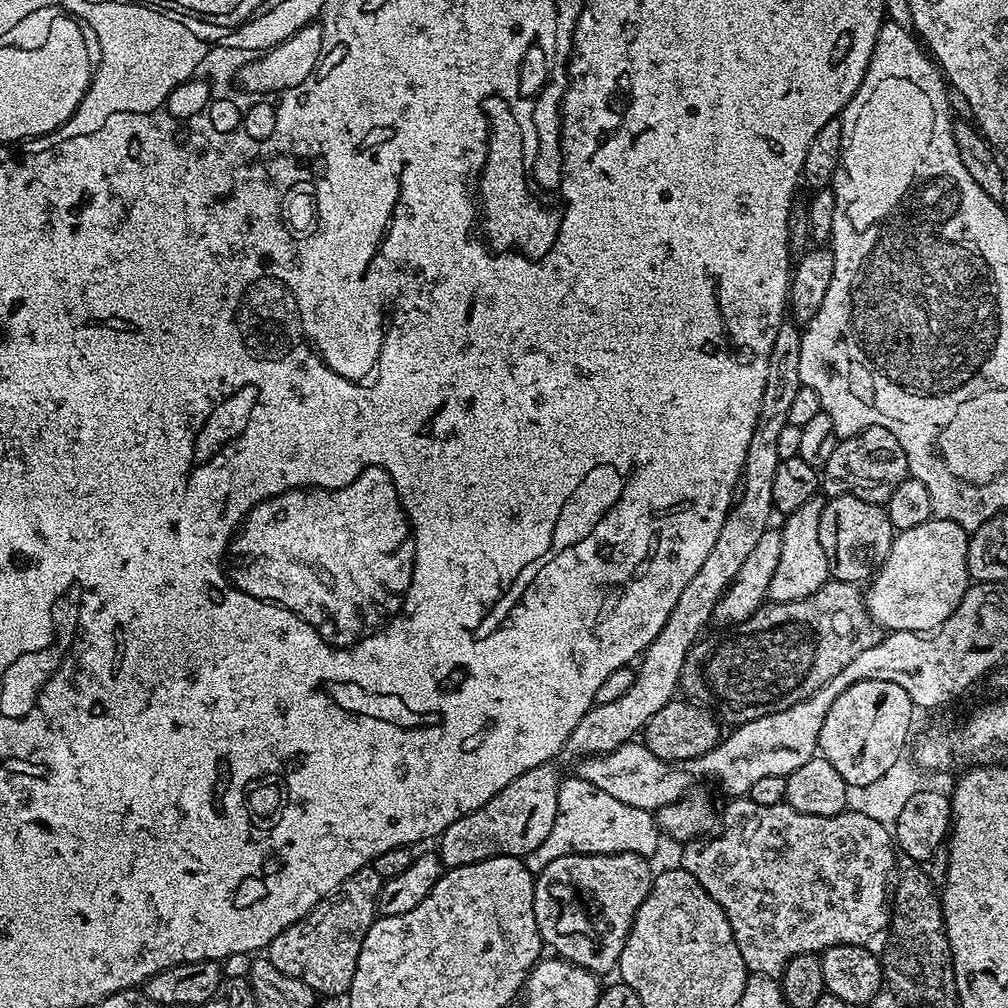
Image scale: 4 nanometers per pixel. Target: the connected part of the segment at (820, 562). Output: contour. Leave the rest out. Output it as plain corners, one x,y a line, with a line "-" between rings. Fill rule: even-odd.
817,496
810,503
787,515
787,522
780,530
782,555
768,587
768,597
773,603
801,600
828,582
829,563
826,562
826,552
822,548
821,539
818,538
818,524
821,521
823,505
823,499

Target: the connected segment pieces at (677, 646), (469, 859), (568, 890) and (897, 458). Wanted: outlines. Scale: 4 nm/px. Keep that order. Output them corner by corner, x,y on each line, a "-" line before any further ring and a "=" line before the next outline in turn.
785,322
780,325
778,335
774,338
774,350
770,350
770,366
766,370
766,390
762,390
762,406
758,410
758,422
754,434
750,434
750,446
746,450
742,487
735,497
732,509
728,511
728,517
722,530
718,530
718,538
714,541
714,546
711,548
706,562
702,562
698,574
694,574
694,578
690,578
686,590
682,590
682,595
678,597
678,606
674,606
670,618
666,618
666,626
662,626
662,630
654,638
654,642
650,642
650,646
644,649
639,657
640,668
635,669
636,681
630,686
630,690
626,690
626,694
622,694
622,698
614,698
614,702
596,704
586,714
582,714
582,718
578,718
578,726
574,726
574,734
570,734
570,738
564,743
564,752
567,755
572,755
572,758
601,756
607,752
618,750
618,746
639,737
643,733
644,727
650,722
650,718
654,718
654,714
658,714
658,710
662,710
662,706
677,699
682,666
686,662
688,651
696,645
697,640
701,639
702,633
705,631
703,628
712,620
714,606
720,600
721,594
731,586
732,579
736,577
738,570
742,570
742,565
745,564
746,557
754,550
758,538
762,538
762,534
769,531
768,519
774,516
772,506
774,473
777,472
780,461
778,438
782,429
788,425
790,405
802,387
798,374
798,357
802,354
800,333
801,329
795,323
=
555,763
534,766
534,770
526,770
526,774
518,774
510,786
498,790
486,806
478,806
470,814
458,818
438,838
438,855
445,869
457,868
473,864
495,856
519,856
526,858
550,834
554,827
554,818
558,814
558,790
562,773
556,769
=
619,852
605,856
563,856
554,858
535,877
534,918
538,922
540,939
553,948
555,955
562,960
569,960
588,971
603,974
617,967
620,963
622,946
632,929
638,906
646,898
652,885
654,868
649,861
636,852
=
882,426
862,430
856,436
843,437
837,443
830,462
822,469
822,488
829,497
853,496
883,505
894,494
898,482
909,479
908,459
898,446
898,438

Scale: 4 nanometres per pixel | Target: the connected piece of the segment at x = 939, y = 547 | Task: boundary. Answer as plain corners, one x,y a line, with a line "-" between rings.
927,520
922,526
910,526
906,532
897,531
892,538
890,554
886,554
875,576
871,577
866,588
868,612
872,620
888,632
926,632
940,627
954,614
954,610
968,593
970,577
968,574
968,541
970,533
958,522
949,520

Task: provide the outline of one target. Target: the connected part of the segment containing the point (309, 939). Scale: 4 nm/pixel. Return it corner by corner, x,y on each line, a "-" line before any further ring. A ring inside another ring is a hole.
371,866
346,878
326,900
320,901
304,919
291,924
266,949
266,958
279,972
306,982
321,997
347,993
358,966
358,954
366,930
378,918
376,899
382,881

